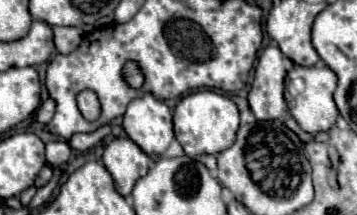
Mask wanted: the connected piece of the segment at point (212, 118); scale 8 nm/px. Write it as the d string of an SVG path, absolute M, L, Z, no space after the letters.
M212 90L190 92L174 108L174 134L176 140L182 144L186 156L190 158L196 158L200 154L218 154L230 148L236 140L238 124L240 124L240 116L236 104L228 96Z

